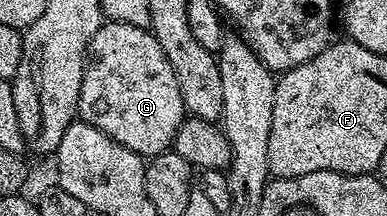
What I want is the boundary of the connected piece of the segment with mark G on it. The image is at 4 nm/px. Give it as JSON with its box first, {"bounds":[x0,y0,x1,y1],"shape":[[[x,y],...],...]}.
{"bounds":[77,22,188,157],"shape":[[[103,22],[102,27],[90,38],[88,58],[84,64],[77,114],[81,122],[103,131],[109,139],[143,157],[153,157],[173,144],[178,127],[188,112],[172,65],[158,43],[152,30],[130,23]]]}

